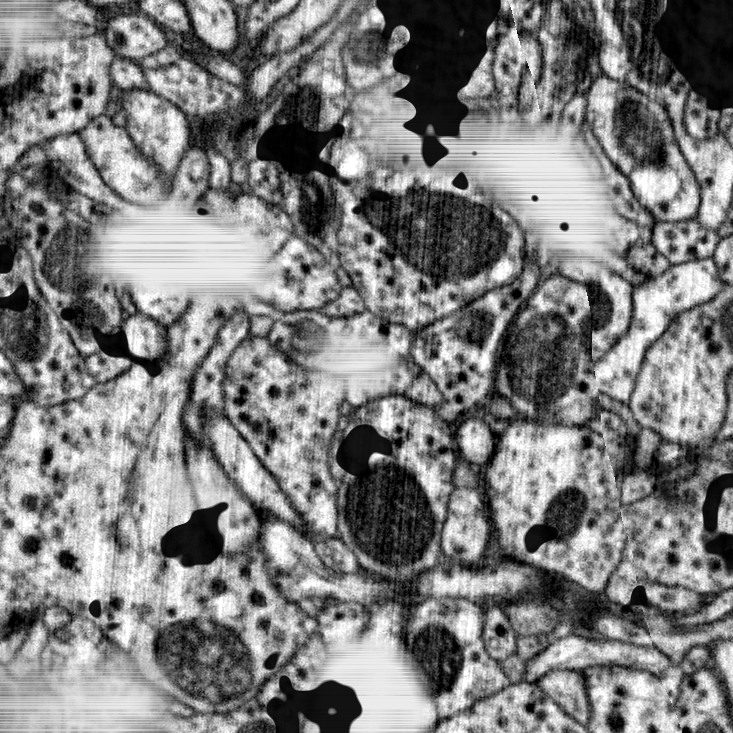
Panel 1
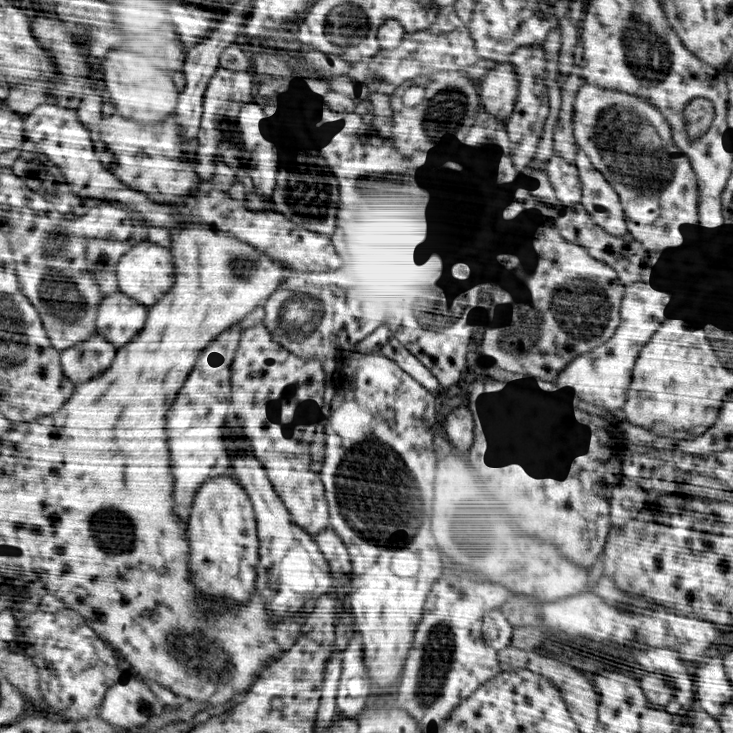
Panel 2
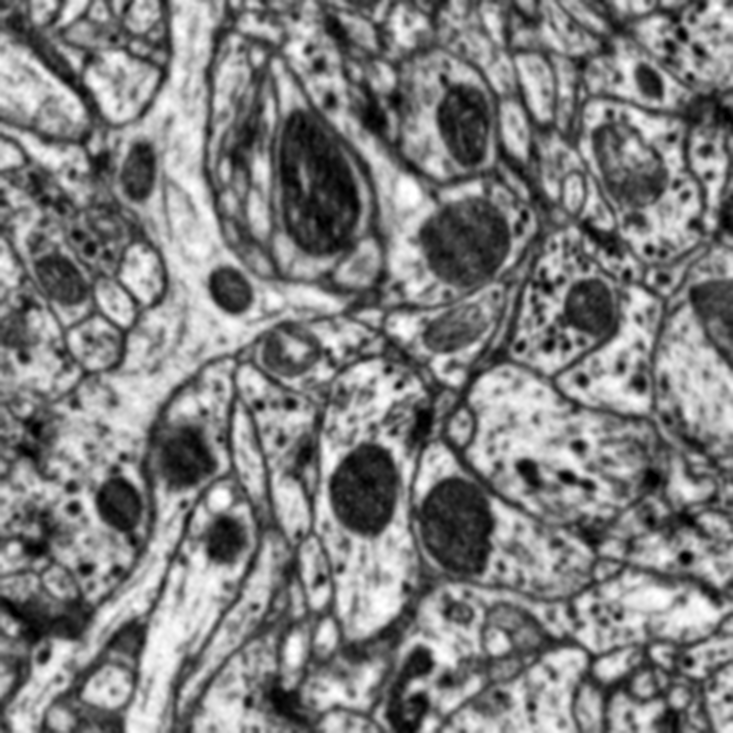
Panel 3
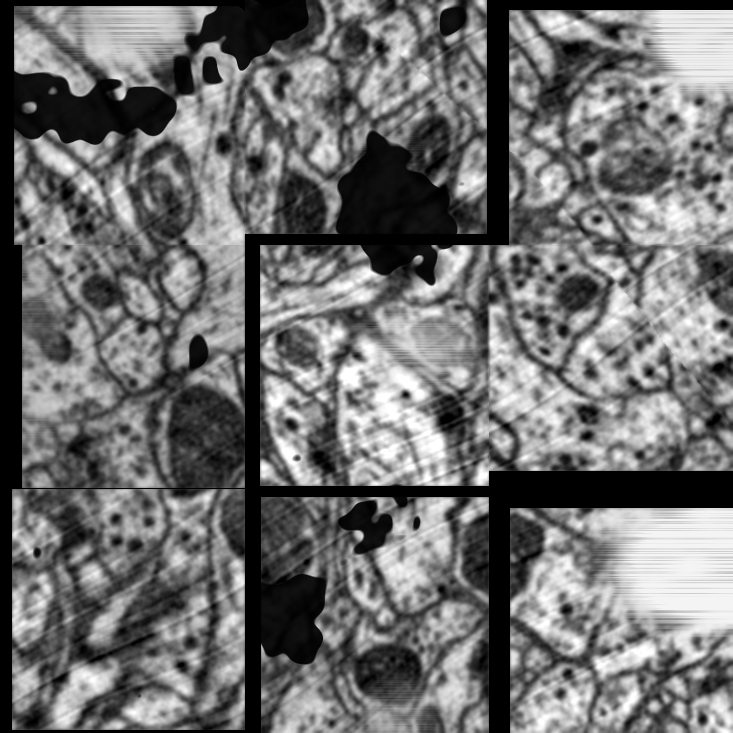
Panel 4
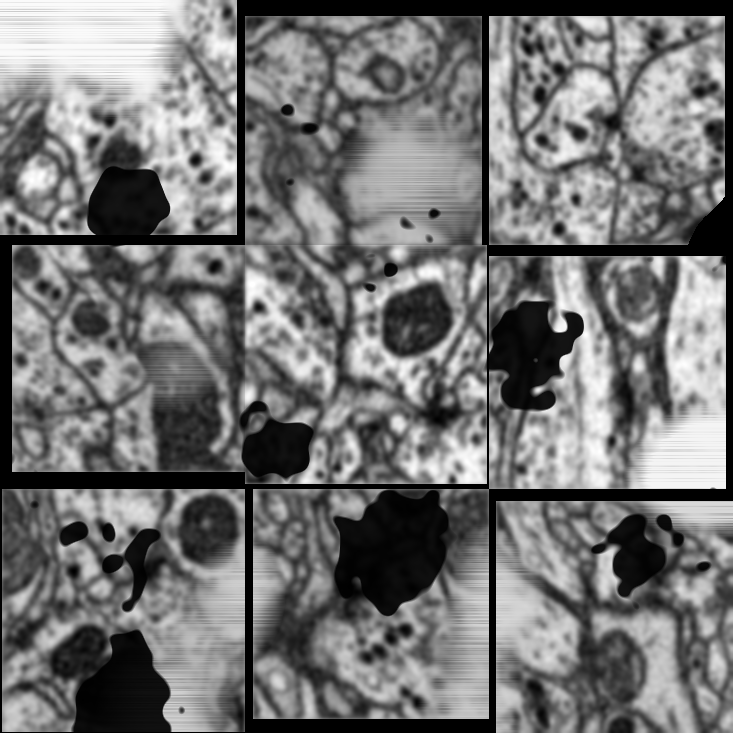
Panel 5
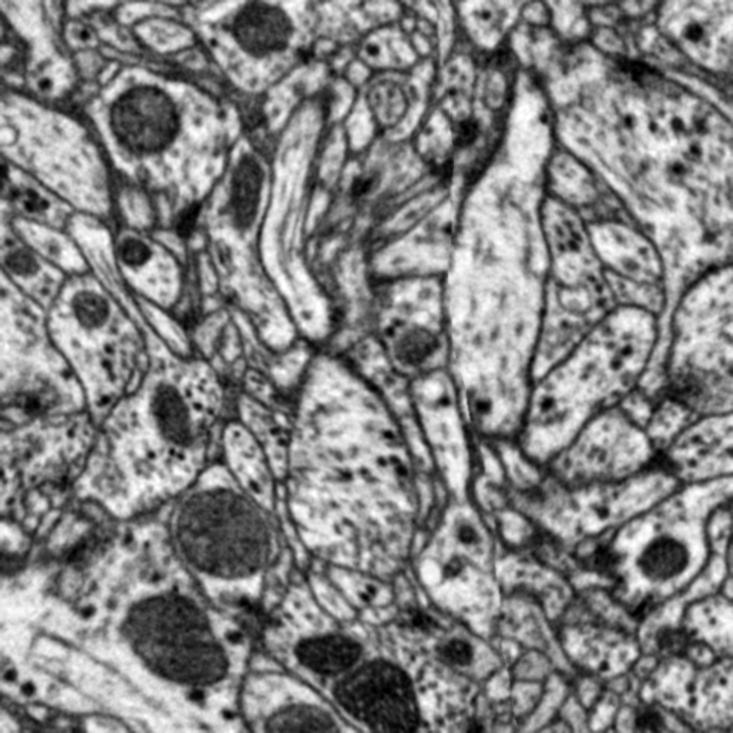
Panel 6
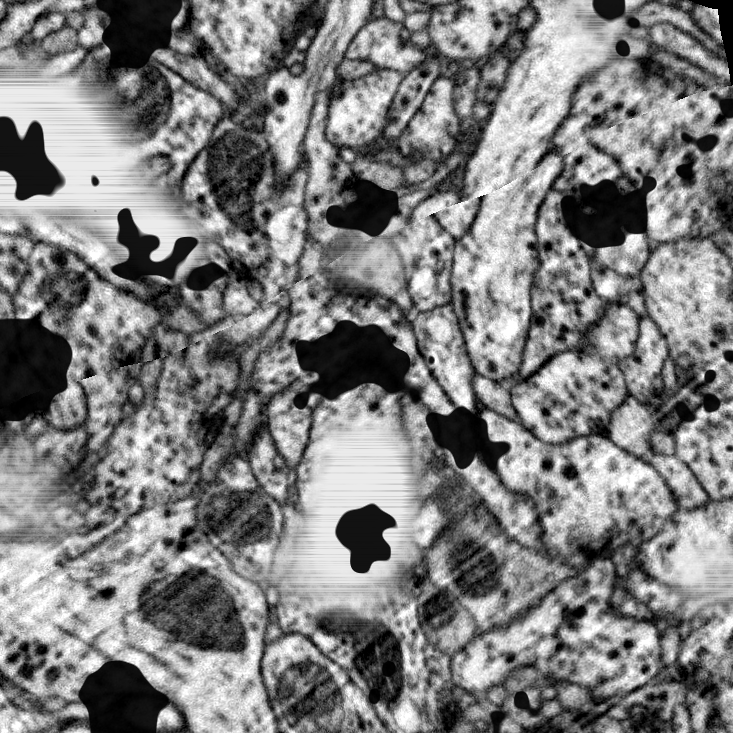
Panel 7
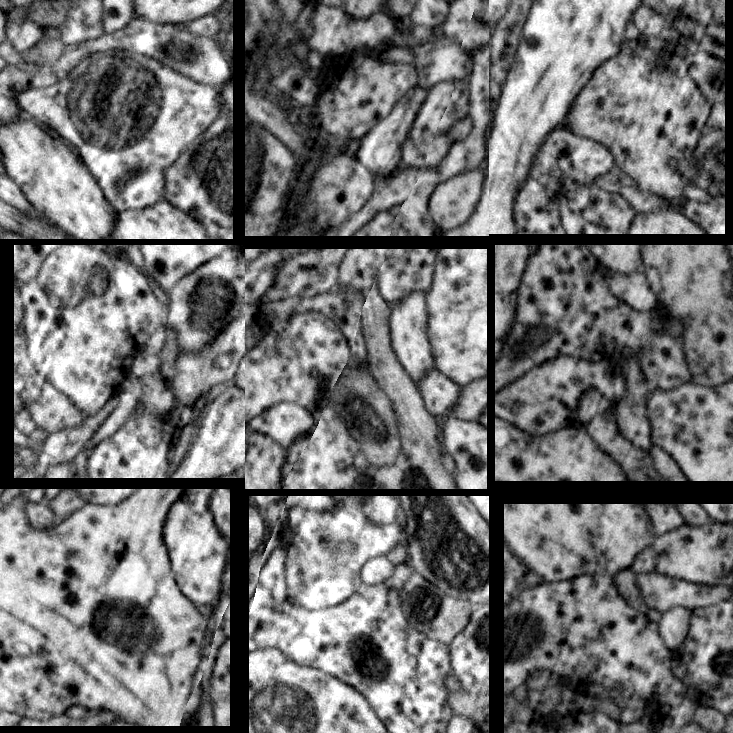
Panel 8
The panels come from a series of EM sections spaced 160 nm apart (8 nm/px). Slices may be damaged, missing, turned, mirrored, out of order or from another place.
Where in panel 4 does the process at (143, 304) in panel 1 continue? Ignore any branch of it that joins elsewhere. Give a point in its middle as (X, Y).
(182, 274)

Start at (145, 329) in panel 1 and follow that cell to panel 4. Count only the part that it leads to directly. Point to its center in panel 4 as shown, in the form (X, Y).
(142, 301)

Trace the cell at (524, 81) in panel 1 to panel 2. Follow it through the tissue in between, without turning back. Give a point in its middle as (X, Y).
(499, 91)

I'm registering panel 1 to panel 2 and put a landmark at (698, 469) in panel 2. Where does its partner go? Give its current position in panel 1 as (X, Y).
(702, 463)

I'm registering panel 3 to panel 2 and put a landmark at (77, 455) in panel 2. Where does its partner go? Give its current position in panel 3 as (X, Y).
(93, 430)

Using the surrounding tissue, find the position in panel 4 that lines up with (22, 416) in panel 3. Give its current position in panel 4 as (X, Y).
(62, 422)

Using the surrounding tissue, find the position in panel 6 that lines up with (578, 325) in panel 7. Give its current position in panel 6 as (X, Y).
(587, 341)

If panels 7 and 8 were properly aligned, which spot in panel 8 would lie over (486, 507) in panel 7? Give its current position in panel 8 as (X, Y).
(473, 513)

